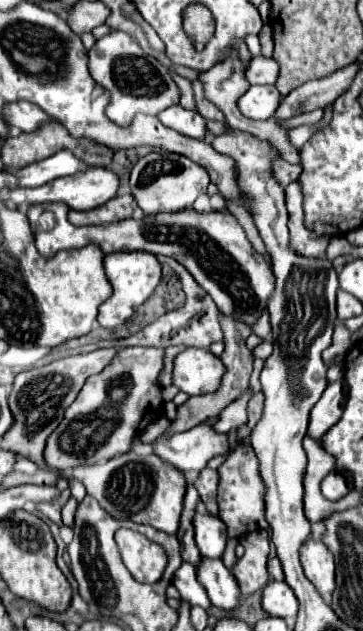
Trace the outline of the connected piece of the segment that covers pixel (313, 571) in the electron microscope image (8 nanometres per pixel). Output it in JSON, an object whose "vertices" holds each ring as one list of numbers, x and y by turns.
{"vertices":[[308,538,300,552,306,578,316,586,320,594,334,592,334,556,324,542]]}

